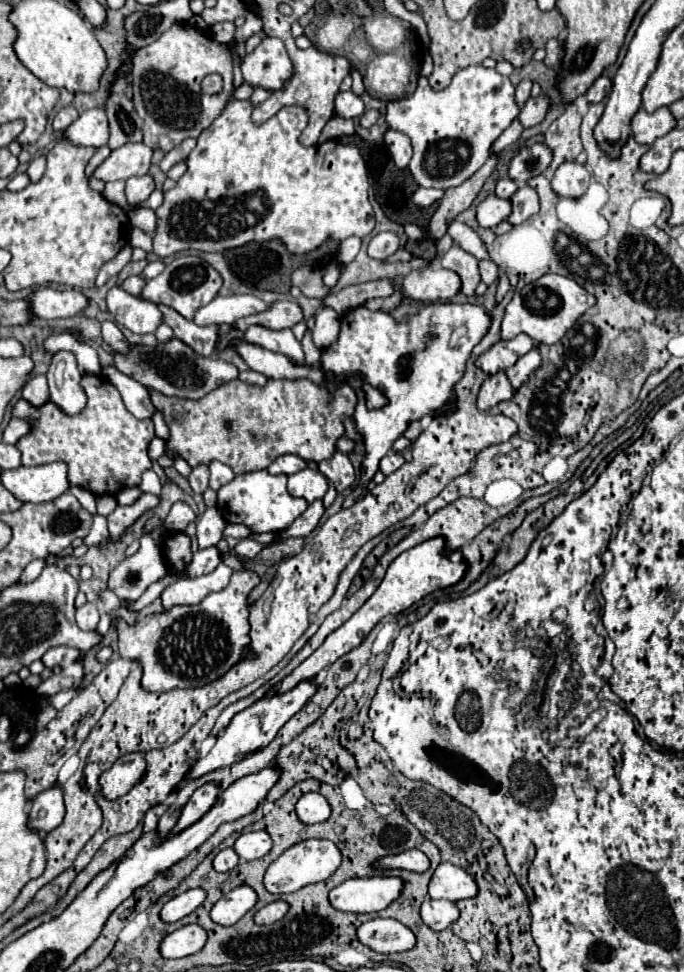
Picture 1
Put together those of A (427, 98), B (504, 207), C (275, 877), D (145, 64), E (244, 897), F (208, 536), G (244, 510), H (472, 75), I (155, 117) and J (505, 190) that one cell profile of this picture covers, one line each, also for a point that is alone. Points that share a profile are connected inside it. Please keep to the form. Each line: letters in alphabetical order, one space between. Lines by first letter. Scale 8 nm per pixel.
A H
B
C
D I
E
F
G
J

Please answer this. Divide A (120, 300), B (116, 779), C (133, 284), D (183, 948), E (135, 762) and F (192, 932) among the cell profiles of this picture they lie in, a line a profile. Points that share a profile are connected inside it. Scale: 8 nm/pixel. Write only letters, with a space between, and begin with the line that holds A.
A
B E
C
D F

